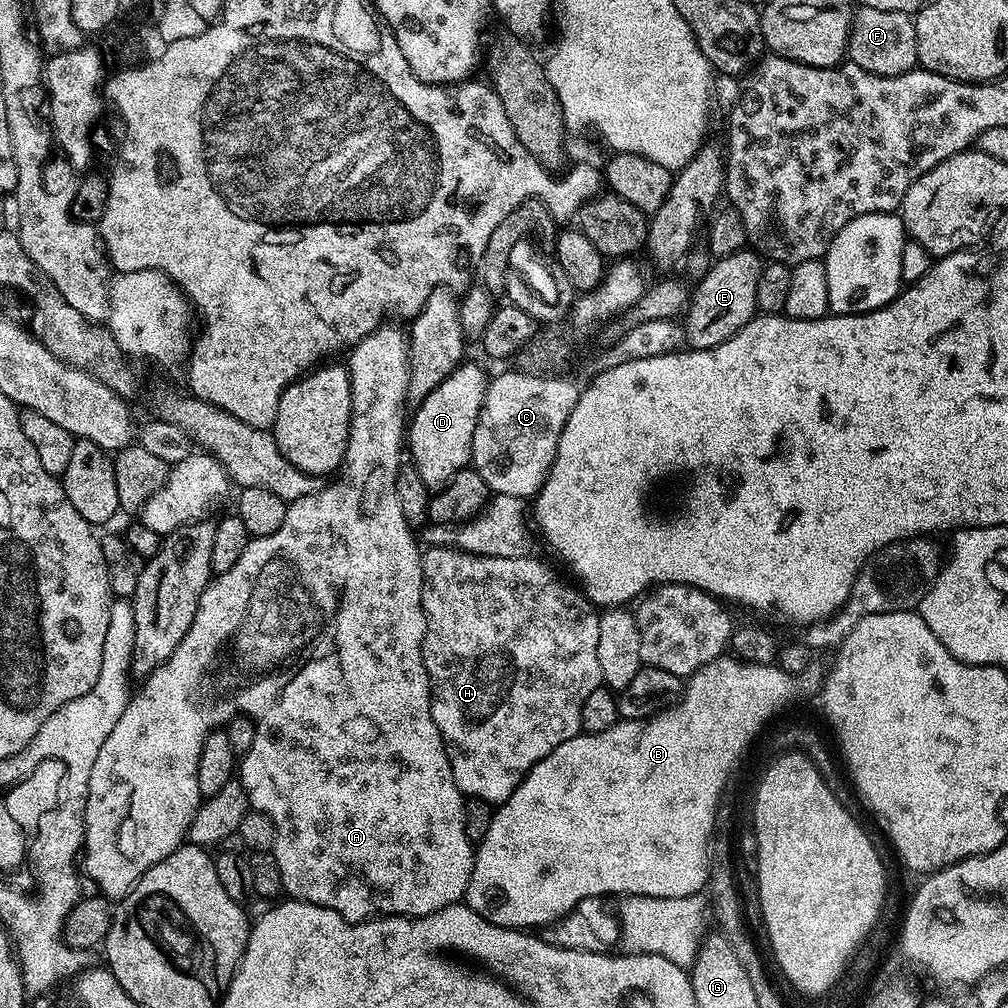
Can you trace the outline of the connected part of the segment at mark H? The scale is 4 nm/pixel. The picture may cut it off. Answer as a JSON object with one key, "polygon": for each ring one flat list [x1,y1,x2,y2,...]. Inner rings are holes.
{"polygon":[[457,546,451,548,427,548,422,552,422,570,424,571,424,589,422,590,422,606,426,618,426,634,422,642,422,662,426,666,428,685,432,687,432,713,434,726,442,734,448,745,450,770,454,774,454,782,465,797,474,800,486,800,493,806,499,806,514,794,516,787,524,780,534,765,542,762,546,754,550,754,562,742,581,735,580,719,582,718,582,702,596,688,604,684,602,666,598,666,598,630,601,613,575,583,567,584,554,569,535,555,516,558,478,556,465,552]]}

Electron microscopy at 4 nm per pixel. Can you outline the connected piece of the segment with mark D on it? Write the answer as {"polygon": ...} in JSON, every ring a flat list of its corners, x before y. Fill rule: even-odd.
{"polygon":[[461,363,449,376,439,384,420,404,415,405,413,416,406,428,406,452,410,457,410,463,420,475,421,484,425,484,429,490,439,490,448,481,454,478,462,469,469,467,472,452,471,444,474,442,475,422,478,420,479,411,482,410,484,392,489,381,484,378,484,372,476,364]]}

